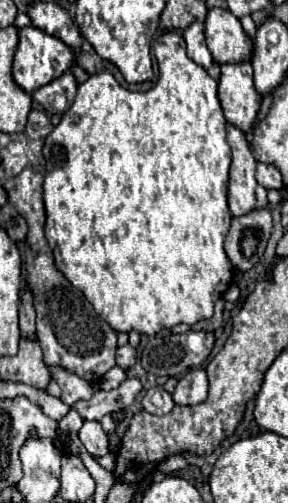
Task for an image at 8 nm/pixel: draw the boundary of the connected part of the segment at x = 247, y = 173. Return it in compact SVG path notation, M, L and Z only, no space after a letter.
M228 125L228 143L232 147L228 207L232 217L242 217L254 209L266 209L266 189L256 183L256 159L248 147L246 135Z

